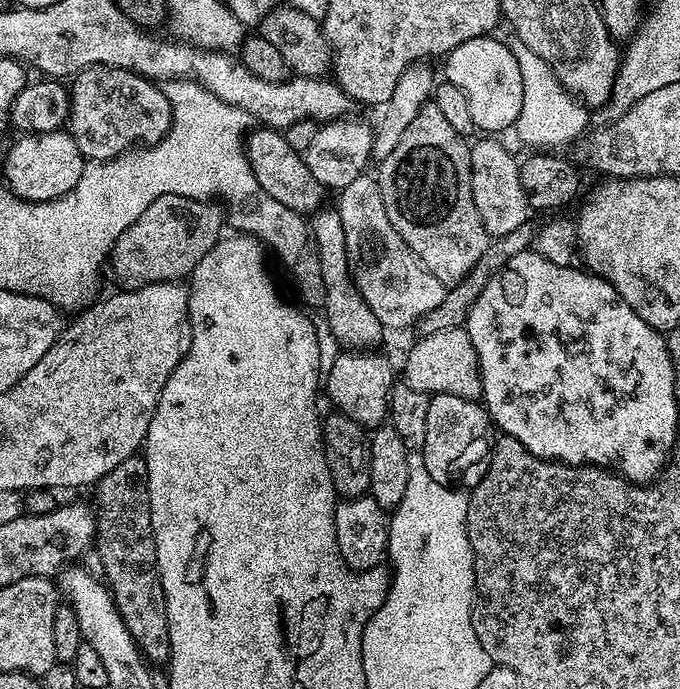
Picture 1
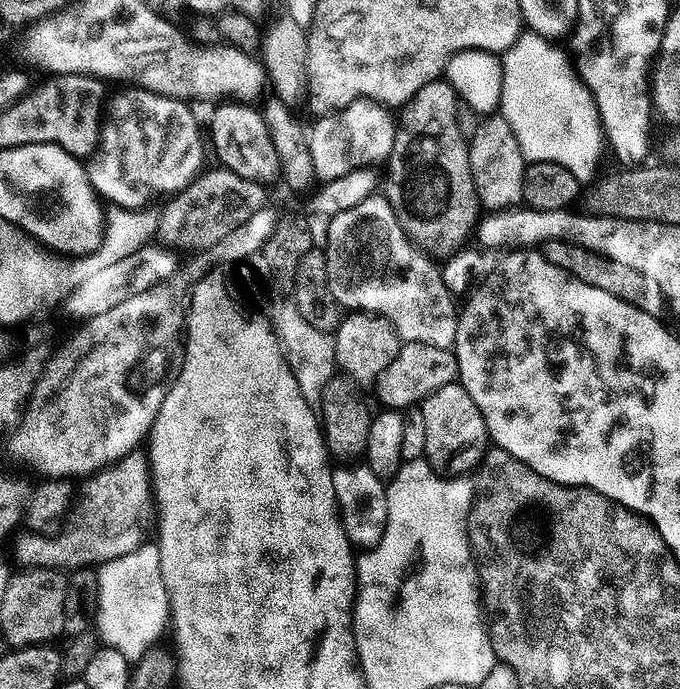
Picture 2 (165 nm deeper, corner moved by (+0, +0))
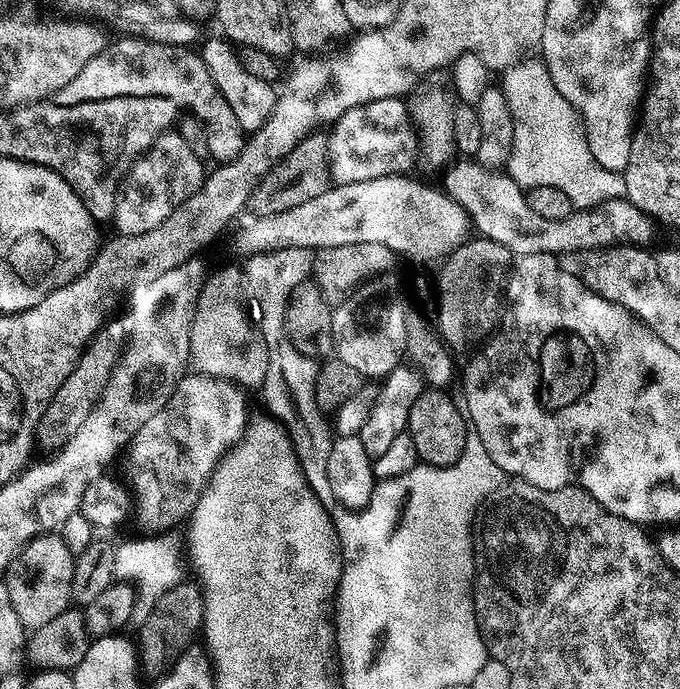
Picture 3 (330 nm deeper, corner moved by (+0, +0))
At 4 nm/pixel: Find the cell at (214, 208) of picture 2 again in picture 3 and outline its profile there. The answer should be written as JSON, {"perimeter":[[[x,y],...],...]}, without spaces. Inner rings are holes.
{"perimeter":[[[318,131],[298,142],[298,146],[294,146],[286,158],[282,158],[261,178],[248,199],[247,207],[258,216],[282,214],[282,210],[290,210],[302,202],[310,202],[310,198],[318,198],[318,194],[322,194],[329,186],[328,138],[323,131]]]}

